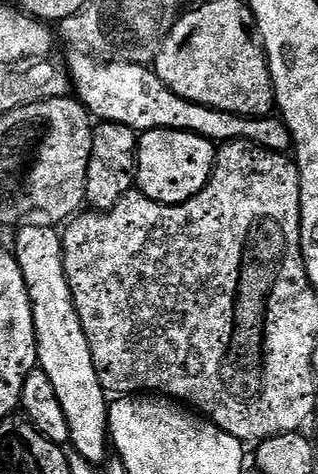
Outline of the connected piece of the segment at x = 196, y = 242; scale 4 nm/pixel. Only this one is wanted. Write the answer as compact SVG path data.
M229 140L219 145L216 165L212 168L210 178L194 198L181 204L159 204L143 192L133 190L127 192L110 211L85 211L67 225L68 229L63 229L66 278L78 318L82 322L82 330L88 339L90 354L94 358L94 370L105 393L159 394L185 405L193 404L188 406L217 424L222 431L236 424L236 400L240 400L240 392L232 396L232 412L228 412L228 408L220 404L220 396L228 396L228 392L212 392L212 388L220 388L220 380L224 380L224 376L236 376L236 372L244 376L244 368L260 368L260 312L264 312L264 292L268 292L268 284L272 284L272 272L276 272L280 256L284 256L284 244L288 244L288 236L296 236L296 185L299 183L300 175L295 163L285 153L259 148L248 140Z

